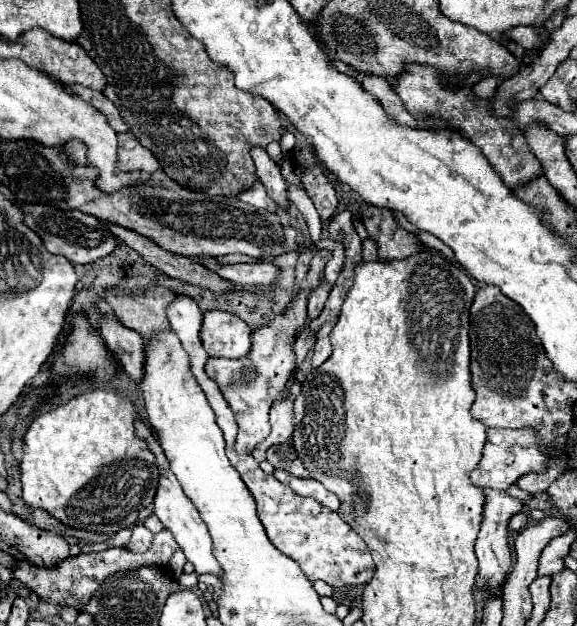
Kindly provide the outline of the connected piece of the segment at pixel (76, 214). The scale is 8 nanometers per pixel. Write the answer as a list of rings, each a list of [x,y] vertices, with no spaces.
[[[25,202],[17,204],[25,212],[25,224],[43,238],[45,248],[53,254],[69,258],[73,264],[89,264],[99,258],[105,258],[117,246],[117,240],[113,238],[109,228],[91,214],[81,214],[79,210],[59,210],[45,204],[25,204]]]

